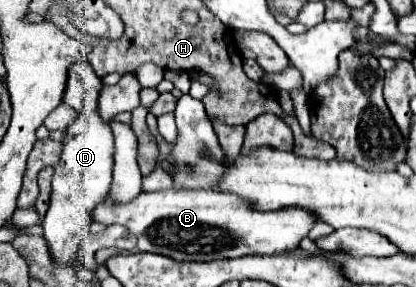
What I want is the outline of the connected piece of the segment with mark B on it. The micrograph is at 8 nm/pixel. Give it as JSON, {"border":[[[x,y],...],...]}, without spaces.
{"border":[[[167,189],[155,193],[139,193],[129,203],[101,201],[93,211],[93,221],[111,225],[119,223],[127,227],[137,237],[137,251],[159,253],[171,257],[175,261],[215,261],[243,255],[273,255],[285,253],[299,245],[299,241],[309,233],[315,223],[311,213],[303,213],[301,209],[281,209],[281,213],[257,213],[255,209],[245,209],[237,197],[229,197],[229,193],[213,193],[213,191],[183,191],[183,189]]]}

